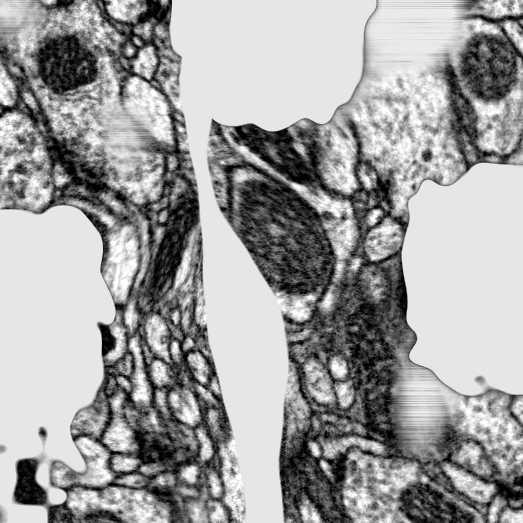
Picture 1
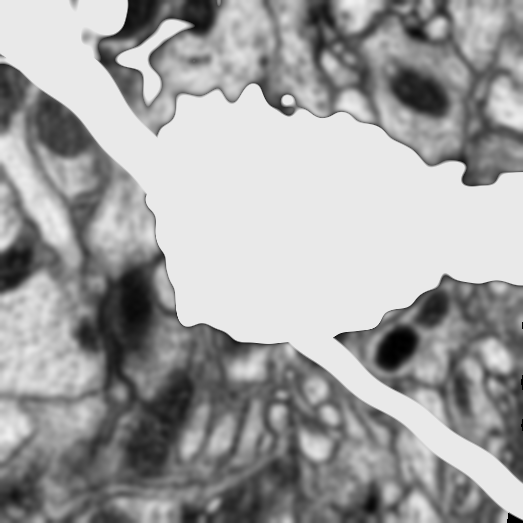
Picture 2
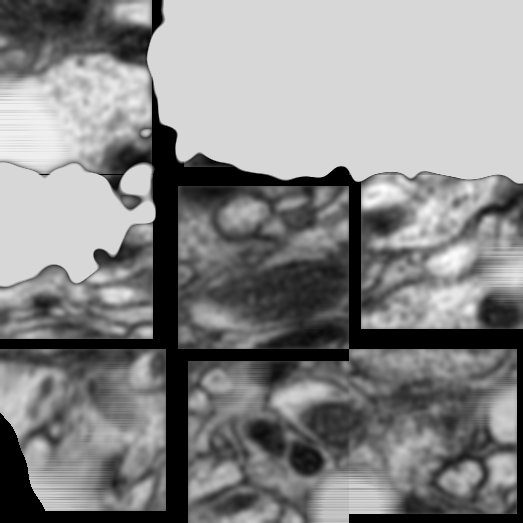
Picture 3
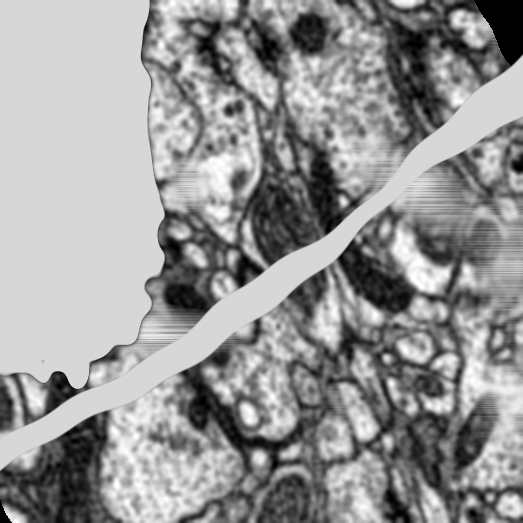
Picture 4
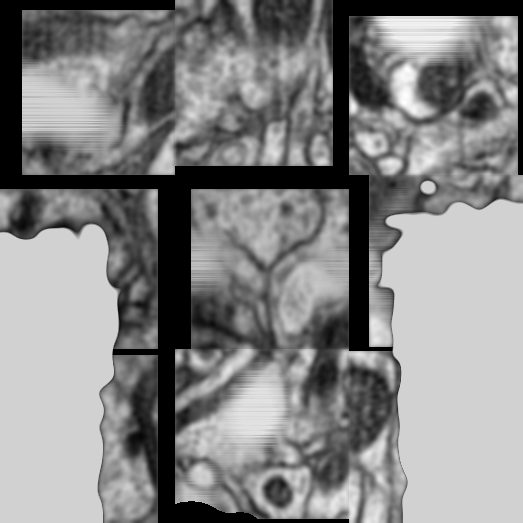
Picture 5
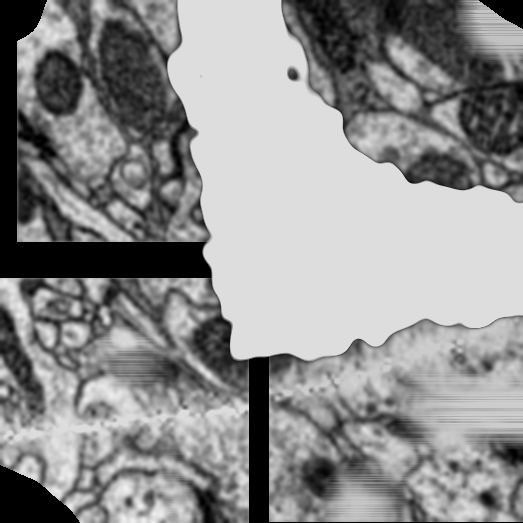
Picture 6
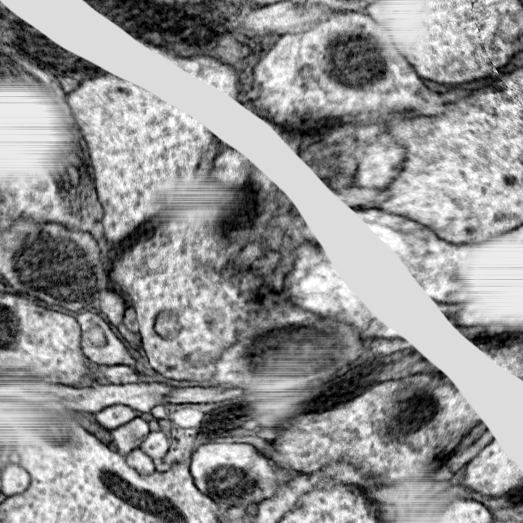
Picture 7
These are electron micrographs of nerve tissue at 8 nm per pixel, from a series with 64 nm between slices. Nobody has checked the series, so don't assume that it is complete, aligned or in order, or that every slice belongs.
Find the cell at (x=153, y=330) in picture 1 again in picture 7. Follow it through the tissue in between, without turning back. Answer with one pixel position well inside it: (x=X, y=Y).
(x=156, y=445)

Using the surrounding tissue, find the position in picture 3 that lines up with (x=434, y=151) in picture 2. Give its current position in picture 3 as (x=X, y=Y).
(x=421, y=353)

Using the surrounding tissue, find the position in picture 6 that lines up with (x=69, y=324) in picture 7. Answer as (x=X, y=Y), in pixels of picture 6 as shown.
(x=118, y=143)

